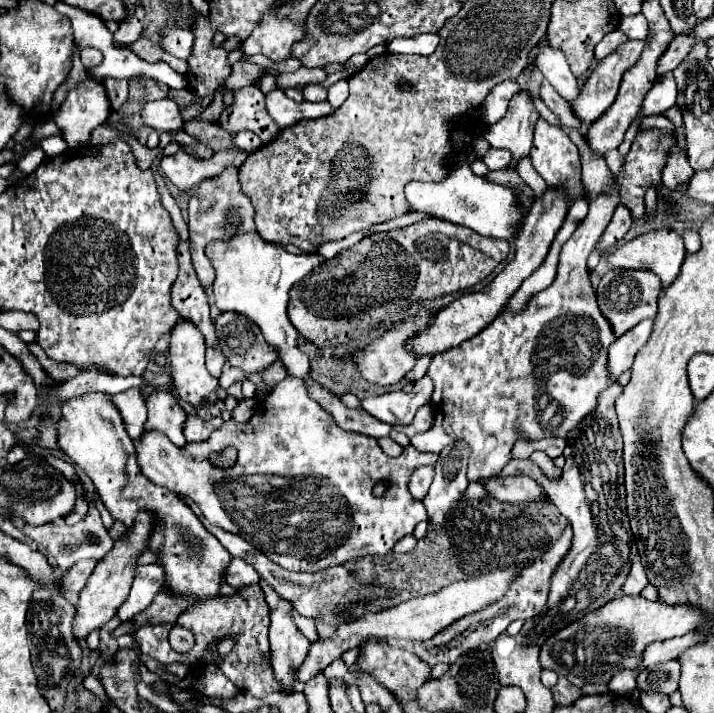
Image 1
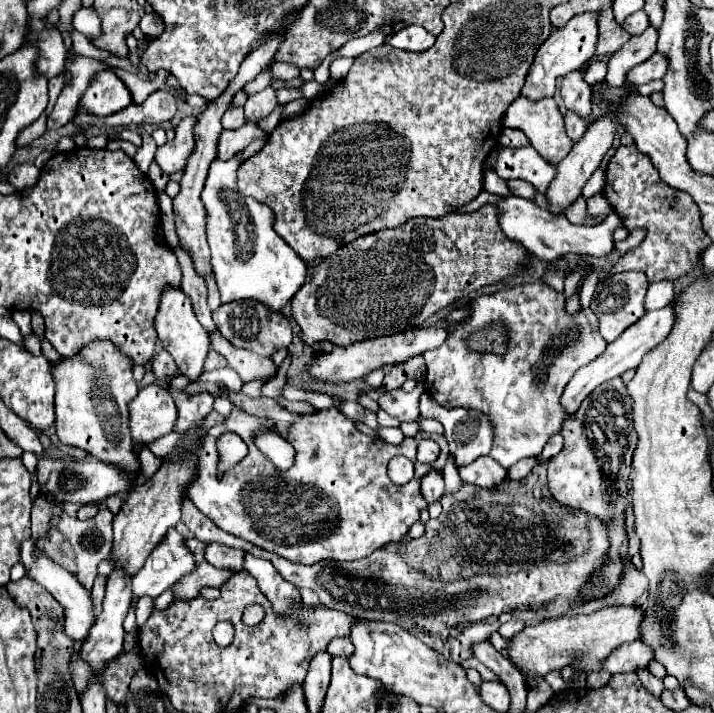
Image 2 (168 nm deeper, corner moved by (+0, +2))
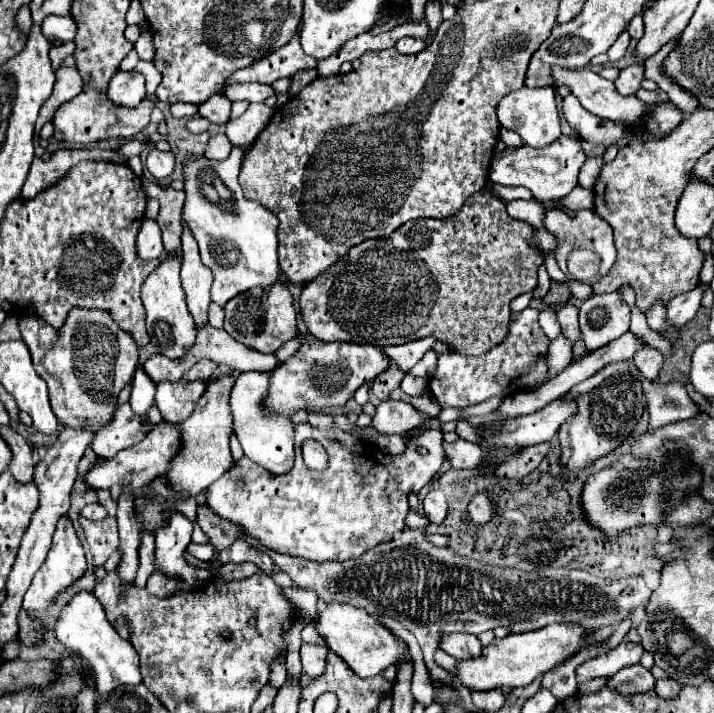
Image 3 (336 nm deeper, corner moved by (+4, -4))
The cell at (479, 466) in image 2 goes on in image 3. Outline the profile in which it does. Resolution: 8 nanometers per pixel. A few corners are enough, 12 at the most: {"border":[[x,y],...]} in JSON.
{"border":[[464,439],[444,443],[454,469],[476,469],[486,453]]}

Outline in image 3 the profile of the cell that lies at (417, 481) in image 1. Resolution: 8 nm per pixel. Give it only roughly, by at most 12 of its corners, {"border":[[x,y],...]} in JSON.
{"border":[[440,489],[424,497],[424,511],[430,523],[446,519],[448,505]]}

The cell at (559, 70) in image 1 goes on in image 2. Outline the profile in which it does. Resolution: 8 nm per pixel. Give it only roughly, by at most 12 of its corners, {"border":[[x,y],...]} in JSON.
{"border":[[580,71],[562,77],[566,109],[586,117],[592,91]]}

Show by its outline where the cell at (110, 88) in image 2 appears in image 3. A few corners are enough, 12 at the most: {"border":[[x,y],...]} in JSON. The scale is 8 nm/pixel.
{"border":[[118,71],[108,97],[122,107],[136,107],[146,97],[144,75]]}

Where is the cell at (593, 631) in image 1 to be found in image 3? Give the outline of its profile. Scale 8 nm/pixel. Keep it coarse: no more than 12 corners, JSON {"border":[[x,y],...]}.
{"border":[[552,623],[482,647],[452,673],[472,691],[526,687],[584,647]]}

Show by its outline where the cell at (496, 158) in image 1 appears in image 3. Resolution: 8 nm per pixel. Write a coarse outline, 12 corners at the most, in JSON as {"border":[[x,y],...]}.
{"border":[[560,135],[490,165],[490,181],[558,201],[578,185],[586,155]]}

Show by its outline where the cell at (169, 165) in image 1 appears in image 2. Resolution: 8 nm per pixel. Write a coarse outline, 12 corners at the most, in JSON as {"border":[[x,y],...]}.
{"border":[[184,117],[174,141],[154,159],[166,175],[184,171],[194,149],[196,117]]}

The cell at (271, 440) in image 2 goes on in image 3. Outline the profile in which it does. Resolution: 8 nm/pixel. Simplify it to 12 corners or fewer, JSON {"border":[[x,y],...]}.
{"border":[[240,373],[230,395],[244,455],[274,475],[294,465],[294,423],[262,413],[268,375]]}

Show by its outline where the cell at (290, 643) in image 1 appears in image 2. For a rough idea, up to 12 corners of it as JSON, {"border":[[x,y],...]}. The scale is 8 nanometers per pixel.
{"border":[[244,555],[244,569],[256,577],[278,617],[300,591],[284,581],[270,561]]}

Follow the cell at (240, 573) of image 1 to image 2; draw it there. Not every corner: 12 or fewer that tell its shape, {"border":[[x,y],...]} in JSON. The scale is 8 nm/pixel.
{"border":[[218,543],[206,547],[216,569],[244,569],[244,553]]}

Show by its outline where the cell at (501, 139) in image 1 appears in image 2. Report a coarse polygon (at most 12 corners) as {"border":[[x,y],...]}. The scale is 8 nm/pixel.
{"border":[[584,13],[538,49],[522,97],[552,97],[556,79],[596,51],[598,25]]}

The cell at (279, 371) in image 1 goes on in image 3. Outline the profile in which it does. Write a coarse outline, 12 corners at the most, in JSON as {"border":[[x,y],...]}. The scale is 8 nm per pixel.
{"border":[[298,333],[284,347],[276,351],[276,357],[286,361],[302,343]]}

